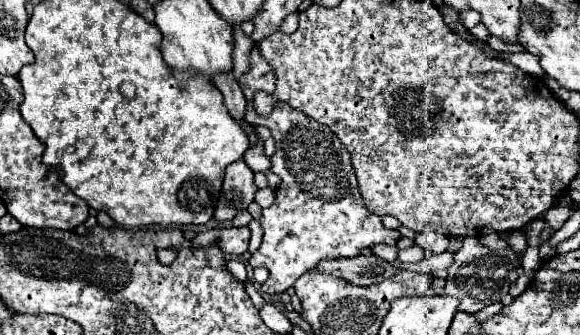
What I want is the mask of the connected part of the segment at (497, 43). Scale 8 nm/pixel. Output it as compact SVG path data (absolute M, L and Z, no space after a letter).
M491 35L488 39L488 44L497 51L503 51L503 52L523 52L524 48L519 44L507 44L500 38L497 38L496 36Z

